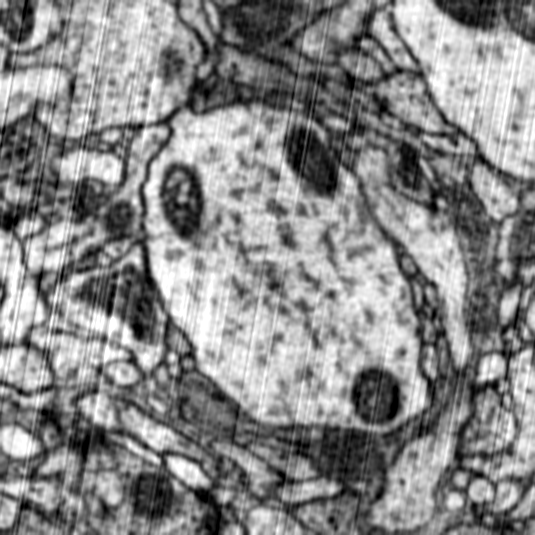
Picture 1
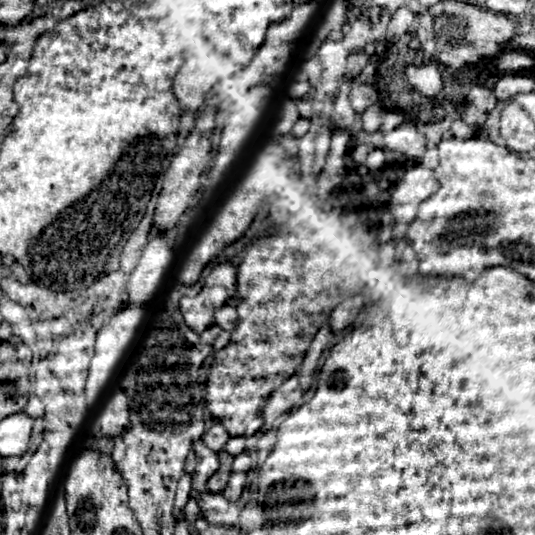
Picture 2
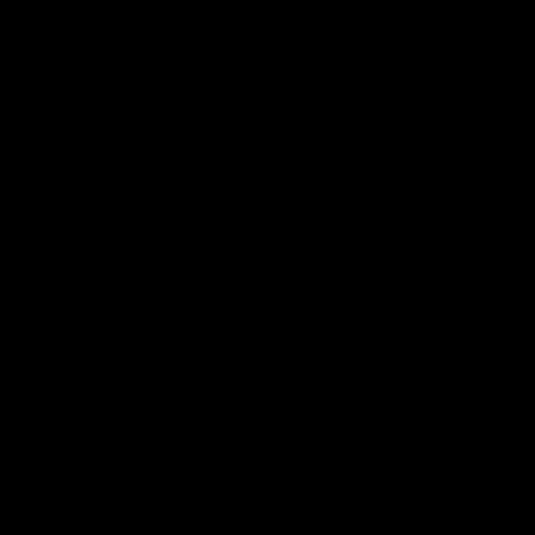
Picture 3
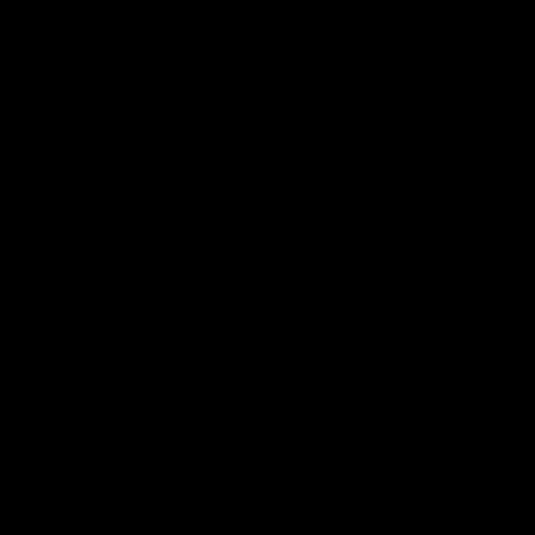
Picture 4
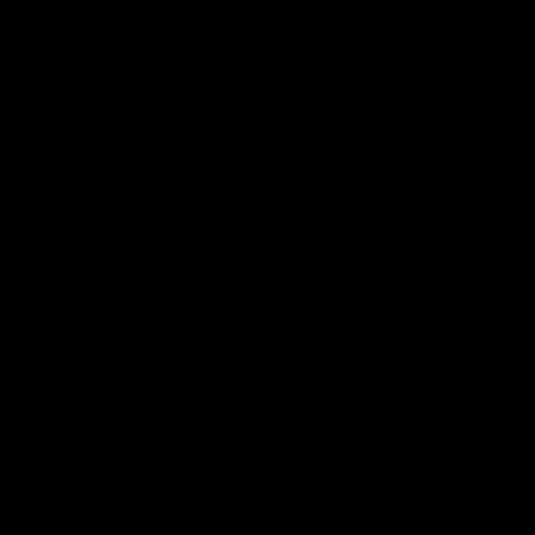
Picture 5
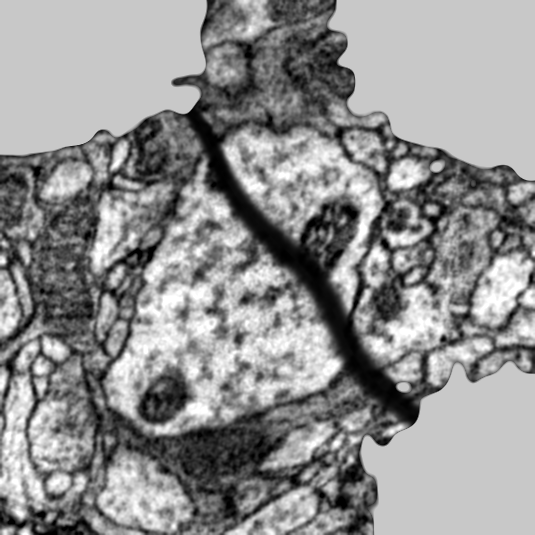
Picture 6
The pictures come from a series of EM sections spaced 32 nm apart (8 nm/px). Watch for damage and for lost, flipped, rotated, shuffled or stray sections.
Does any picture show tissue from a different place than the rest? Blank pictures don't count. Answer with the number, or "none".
2

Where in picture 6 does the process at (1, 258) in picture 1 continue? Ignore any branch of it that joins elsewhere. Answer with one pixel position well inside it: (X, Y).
(497, 292)

